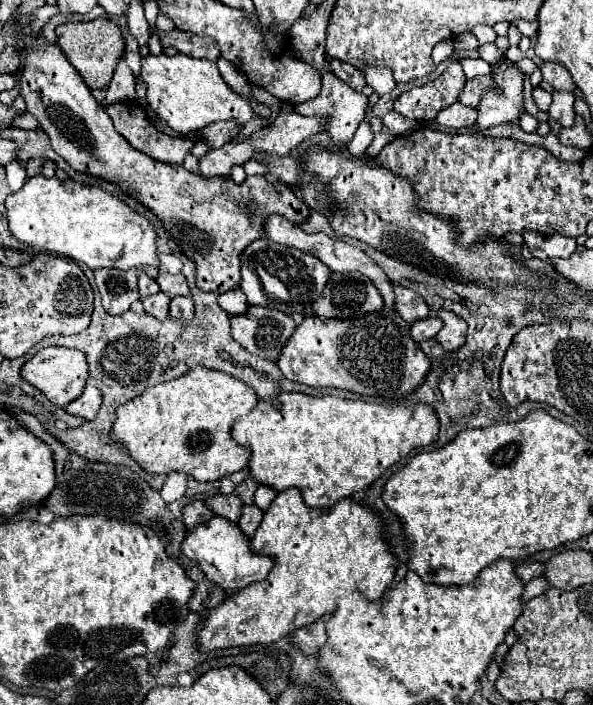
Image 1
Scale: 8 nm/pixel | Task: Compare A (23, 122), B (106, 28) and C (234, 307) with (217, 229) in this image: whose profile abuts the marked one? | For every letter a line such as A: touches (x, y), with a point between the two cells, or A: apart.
A: touches (34, 117)
B: touches (74, 67)
C: touches (228, 290)

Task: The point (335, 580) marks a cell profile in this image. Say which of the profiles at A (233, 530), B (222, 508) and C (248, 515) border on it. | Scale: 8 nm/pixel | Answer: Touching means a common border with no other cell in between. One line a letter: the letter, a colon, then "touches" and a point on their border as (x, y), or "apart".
A: touches (260, 580)
B: apart
C: touches (258, 526)

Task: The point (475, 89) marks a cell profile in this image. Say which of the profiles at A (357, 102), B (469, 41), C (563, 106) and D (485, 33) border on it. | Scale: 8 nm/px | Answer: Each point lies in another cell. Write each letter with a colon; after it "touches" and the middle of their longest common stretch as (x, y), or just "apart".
A: apart
B: apart
C: apart
D: apart

